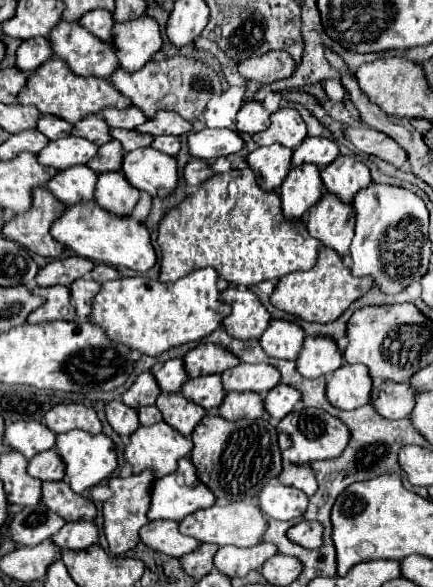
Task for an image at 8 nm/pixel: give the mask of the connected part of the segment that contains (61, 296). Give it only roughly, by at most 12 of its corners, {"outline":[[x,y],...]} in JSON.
{"outline":[[65,285],[33,287],[45,299],[27,323],[69,319],[71,295]]}

